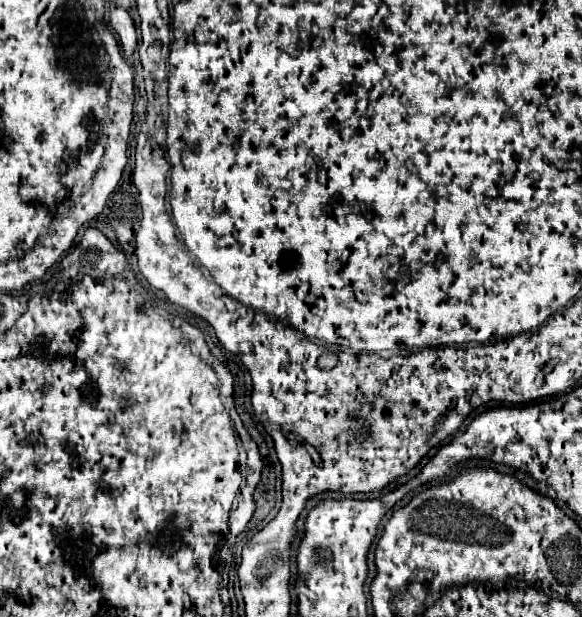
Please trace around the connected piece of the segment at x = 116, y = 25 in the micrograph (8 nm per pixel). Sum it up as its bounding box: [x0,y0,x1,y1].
[110,8,138,56]

